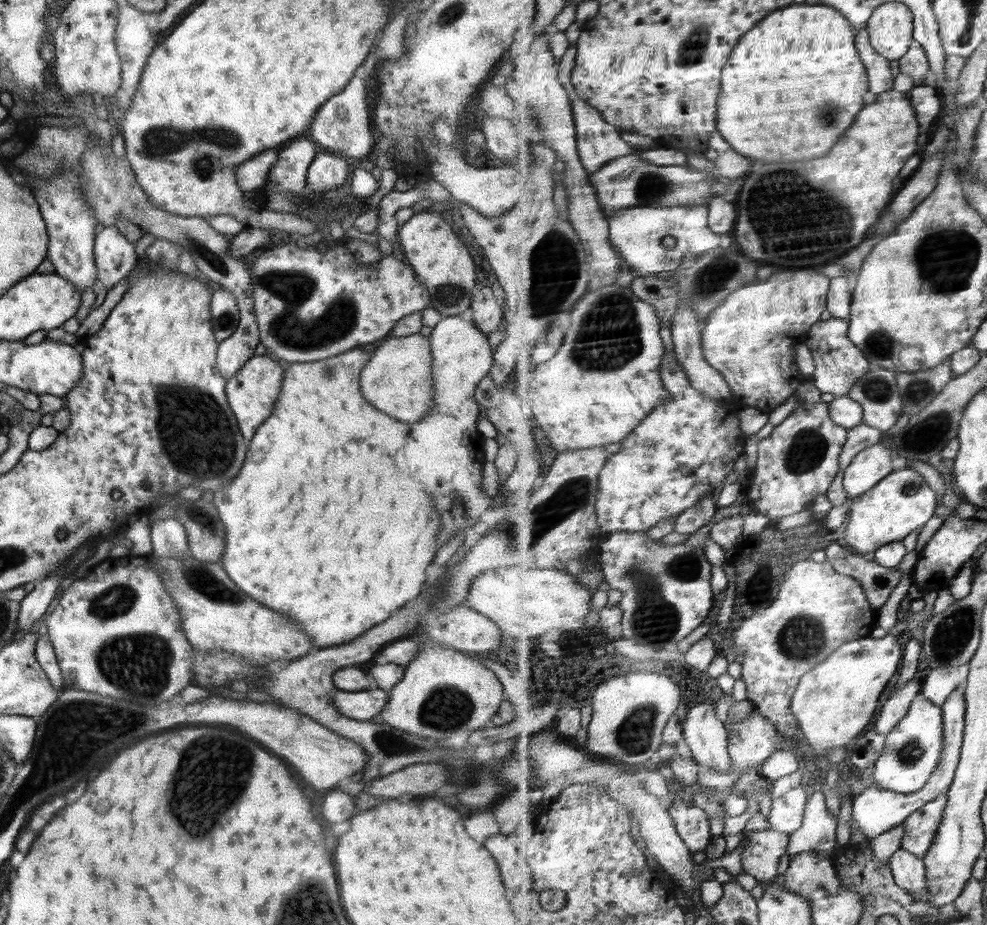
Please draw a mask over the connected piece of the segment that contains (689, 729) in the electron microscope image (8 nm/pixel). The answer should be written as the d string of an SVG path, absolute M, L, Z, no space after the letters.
M698 704L686 715L685 742L692 750L692 758L702 766L710 766L722 773L731 770L729 730L723 711L714 704Z

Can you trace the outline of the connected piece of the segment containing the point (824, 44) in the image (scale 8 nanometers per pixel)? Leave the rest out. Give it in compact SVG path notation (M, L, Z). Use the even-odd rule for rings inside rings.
M792 4L780 12L774 12L768 16L762 23L758 24L752 32L748 32L748 36L744 36L744 40L740 42L740 48L736 48L734 56L732 56L732 64L728 64L728 72L723 72L723 92L719 100L719 132L723 138L738 150L740 154L746 156L754 156L760 160L768 160L772 162L796 162L796 160L812 160L812 158L822 158L828 156L832 152L832 148L840 142L840 138L848 132L848 128L852 128L852 124L856 122L858 114L864 110L866 102L864 96L871 91L871 78L868 80L868 67L863 62L862 57L858 54L858 34L852 22L848 20L842 12L836 7L827 4Z

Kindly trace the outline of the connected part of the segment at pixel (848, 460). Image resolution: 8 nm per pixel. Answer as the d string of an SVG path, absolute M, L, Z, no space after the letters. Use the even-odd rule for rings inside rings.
M866 422L851 428L848 442L841 456L841 469L845 471L864 450L884 442L882 434L886 434L885 431L874 428Z

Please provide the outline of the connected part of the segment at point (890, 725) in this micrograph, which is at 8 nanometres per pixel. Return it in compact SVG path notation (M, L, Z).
M912 679L908 684L898 689L886 699L886 705L881 711L875 729L887 736L899 726L905 716L911 711L911 706L922 692L923 681Z

